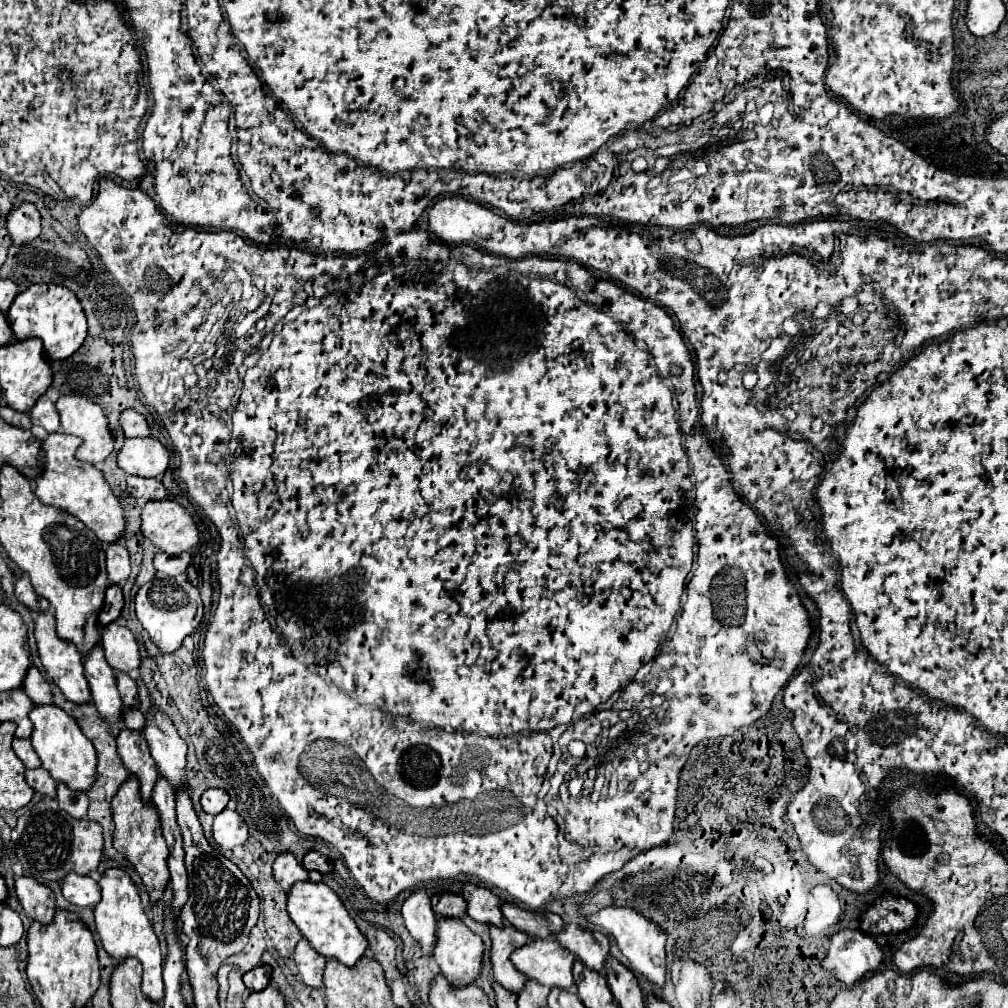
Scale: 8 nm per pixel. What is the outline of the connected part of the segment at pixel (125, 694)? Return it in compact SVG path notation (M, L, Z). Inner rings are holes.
M119 672L119 674L117 674L117 690L119 690L119 694L121 694L123 704L125 704L127 708L133 706L135 698L137 698L137 684L135 684L135 680L131 680L125 672Z

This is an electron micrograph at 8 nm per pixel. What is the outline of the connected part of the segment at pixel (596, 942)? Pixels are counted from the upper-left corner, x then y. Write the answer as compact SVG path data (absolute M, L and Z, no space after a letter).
M567 924L563 932L557 934L557 940L563 948L571 950L585 968L593 972L603 972L609 958L609 940L601 932L589 932L577 924Z

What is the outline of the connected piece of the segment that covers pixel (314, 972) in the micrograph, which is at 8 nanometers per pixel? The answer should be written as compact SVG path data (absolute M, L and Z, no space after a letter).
M305 938L299 940L297 948L295 948L295 954L293 954L293 960L297 964L297 970L299 970L299 978L307 984L307 986L313 986L313 988L319 988L323 982L321 982L321 974L323 974L323 968L325 968L325 962L327 958L321 956L319 952L315 952L311 948L311 944L307 944Z

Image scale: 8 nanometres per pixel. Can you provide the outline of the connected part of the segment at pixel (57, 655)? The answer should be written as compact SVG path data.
M39 612L35 618L35 638L37 638L37 648L39 648L39 658L41 664L47 672L47 676L61 688L63 696L75 704L85 704L91 702L91 690L89 684L83 676L83 662L79 656L79 650L75 644L67 644L65 640L59 640L55 632L55 618L51 612Z

